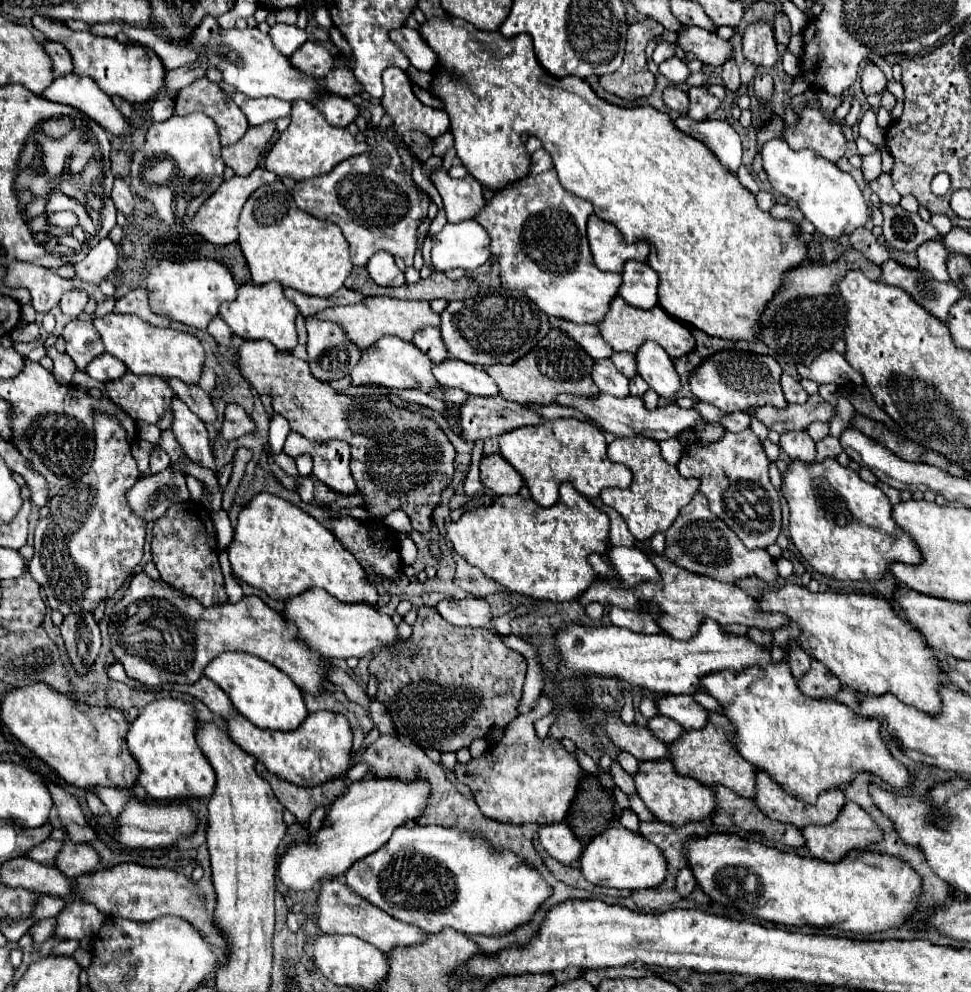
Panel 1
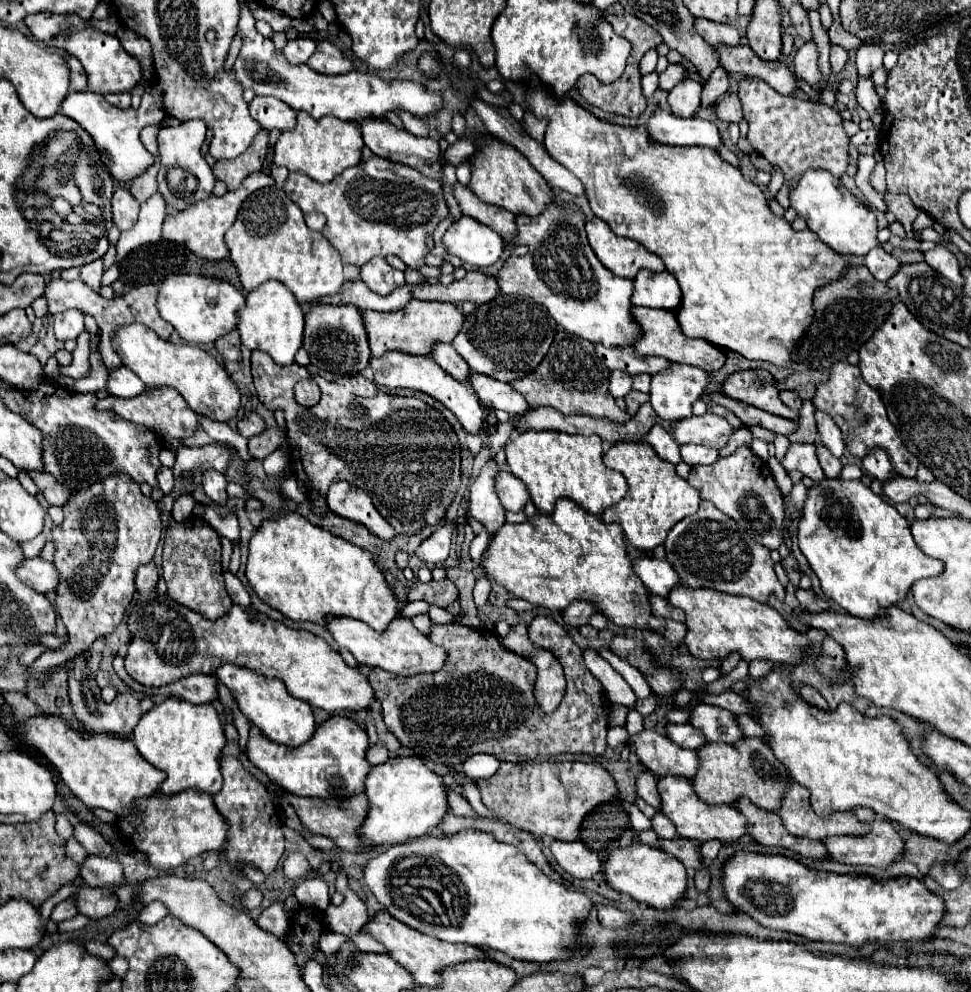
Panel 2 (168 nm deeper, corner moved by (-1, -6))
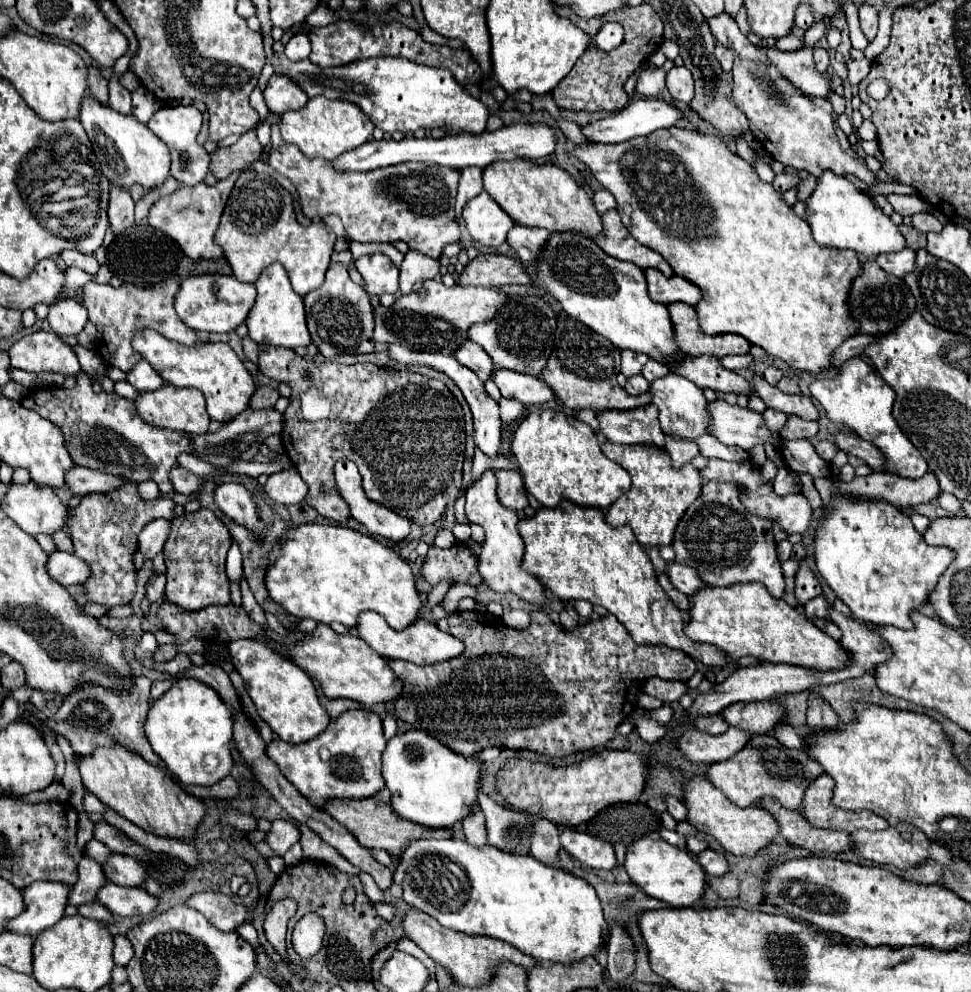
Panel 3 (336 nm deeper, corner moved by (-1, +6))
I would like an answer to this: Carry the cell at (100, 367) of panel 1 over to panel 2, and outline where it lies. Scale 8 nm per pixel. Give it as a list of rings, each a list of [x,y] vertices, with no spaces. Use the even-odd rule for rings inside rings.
[[[119,367],[109,375],[109,391],[117,397],[137,397],[147,391],[147,385],[127,367]]]

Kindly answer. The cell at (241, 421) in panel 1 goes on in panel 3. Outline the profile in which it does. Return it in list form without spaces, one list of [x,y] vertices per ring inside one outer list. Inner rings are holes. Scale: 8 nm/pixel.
[[[259,387],[251,401],[249,401],[249,409],[253,411],[259,411],[259,409],[271,409],[275,405],[275,401],[279,399],[279,391],[271,389],[271,387]]]

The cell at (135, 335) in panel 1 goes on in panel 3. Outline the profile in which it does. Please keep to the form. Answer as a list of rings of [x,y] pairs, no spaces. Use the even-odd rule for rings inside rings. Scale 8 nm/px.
[[[145,329],[135,333],[133,341],[135,351],[149,361],[149,365],[171,385],[177,387],[195,387],[205,395],[207,413],[211,419],[221,423],[239,415],[247,409],[247,403],[255,391],[253,379],[247,373],[243,361],[235,355],[235,351],[227,343],[201,343],[195,347],[179,345],[177,341],[165,339],[153,329]]]

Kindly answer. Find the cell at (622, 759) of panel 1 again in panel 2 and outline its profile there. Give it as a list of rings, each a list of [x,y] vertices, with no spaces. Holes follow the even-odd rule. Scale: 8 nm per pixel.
[[[643,773],[637,779],[637,789],[639,789],[639,797],[643,797],[649,805],[653,805],[657,811],[661,811],[661,799],[659,799],[659,791],[657,791],[657,781],[653,775]]]

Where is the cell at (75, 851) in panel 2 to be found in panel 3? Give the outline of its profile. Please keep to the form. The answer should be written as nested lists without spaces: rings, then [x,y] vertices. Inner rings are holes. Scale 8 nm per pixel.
[[[91,839],[91,841],[87,843],[87,847],[85,847],[85,853],[87,853],[87,855],[91,855],[95,861],[103,863],[111,851],[109,851],[103,843],[99,843],[97,839]]]

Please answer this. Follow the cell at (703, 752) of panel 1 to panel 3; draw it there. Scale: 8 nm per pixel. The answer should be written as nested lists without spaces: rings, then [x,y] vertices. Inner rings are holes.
[[[753,735],[747,745],[731,759],[717,761],[707,769],[707,779],[729,801],[739,807],[759,803],[763,797],[777,799],[787,809],[799,809],[807,785],[823,773],[821,765],[805,755],[801,749],[789,749],[771,735]]]

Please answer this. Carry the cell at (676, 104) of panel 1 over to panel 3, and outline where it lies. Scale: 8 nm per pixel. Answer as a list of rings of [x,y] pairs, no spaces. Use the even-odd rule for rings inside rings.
[[[673,67],[669,73],[667,73],[667,89],[673,97],[673,101],[683,101],[683,103],[689,103],[695,89],[693,89],[693,75],[691,71],[687,71],[685,67]]]

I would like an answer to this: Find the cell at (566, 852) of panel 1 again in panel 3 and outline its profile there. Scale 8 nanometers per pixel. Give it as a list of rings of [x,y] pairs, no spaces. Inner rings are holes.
[[[567,829],[561,833],[561,847],[577,861],[591,869],[613,869],[615,851],[611,843],[601,841],[589,833]]]

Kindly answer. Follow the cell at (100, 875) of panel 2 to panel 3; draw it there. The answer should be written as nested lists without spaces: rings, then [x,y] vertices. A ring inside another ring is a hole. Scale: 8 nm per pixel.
[[[111,853],[107,861],[103,863],[103,871],[105,871],[107,881],[125,885],[125,887],[141,887],[145,881],[143,865],[129,855]]]

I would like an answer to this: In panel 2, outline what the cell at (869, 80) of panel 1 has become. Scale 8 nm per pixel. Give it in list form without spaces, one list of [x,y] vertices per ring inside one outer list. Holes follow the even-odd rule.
[[[865,41],[855,55],[855,65],[859,75],[871,75],[877,67],[883,65],[883,49],[879,43]]]

